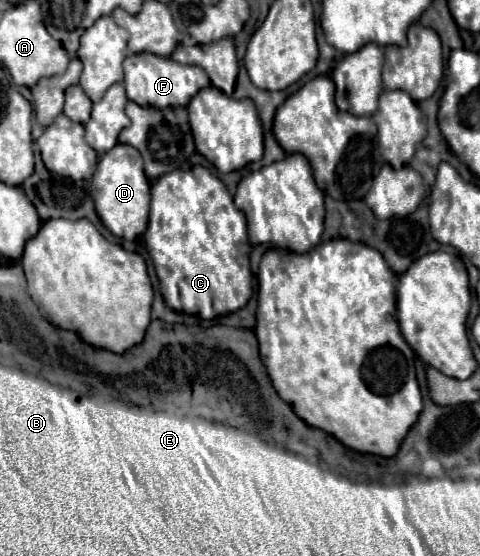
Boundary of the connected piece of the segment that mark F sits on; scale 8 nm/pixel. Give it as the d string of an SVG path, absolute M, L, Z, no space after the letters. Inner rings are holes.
M139 53L131 55L123 63L125 69L125 91L131 101L143 107L185 107L189 99L203 87L207 87L211 81L207 81L207 73L199 67L189 67L189 65L179 65L169 57L159 57L153 53Z

